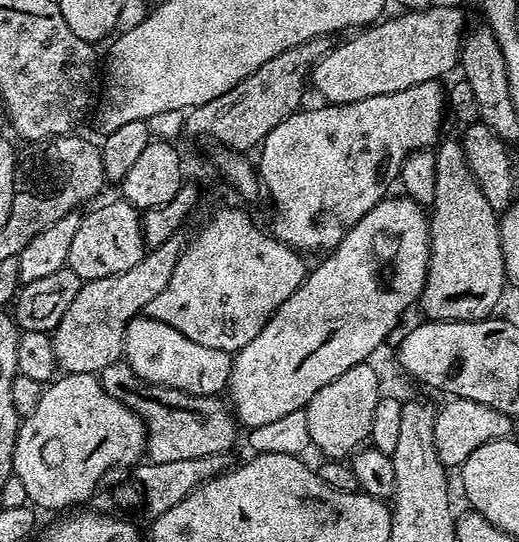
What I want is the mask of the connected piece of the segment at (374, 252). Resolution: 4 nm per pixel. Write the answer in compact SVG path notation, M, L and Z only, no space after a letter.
M386 197L381 203L374 205L374 209L370 209L370 213L366 213L366 217L362 217L362 221L354 224L346 233L343 241L332 251L327 252L323 256L324 260L313 271L311 268L305 274L304 284L268 318L268 323L260 330L258 337L254 337L254 341L250 341L250 345L246 345L240 351L235 352L232 360L232 372L228 378L226 395L230 400L230 405L237 420L243 426L245 423L245 428L251 429L266 425L267 422L277 421L277 419L284 417L288 413L304 410L310 401L310 397L314 397L314 393L318 393L318 389L322 389L322 385L330 385L330 381L334 381L334 377L342 377L342 373L346 373L346 369L352 369L354 365L369 362L373 358L371 355L383 345L384 338L395 329L396 322L412 306L414 308L417 306L420 294L424 292L426 277L428 276L428 259L432 255L430 233L428 232L430 215L421 204L414 202L412 199L407 197L399 197L400 199L392 198Z

